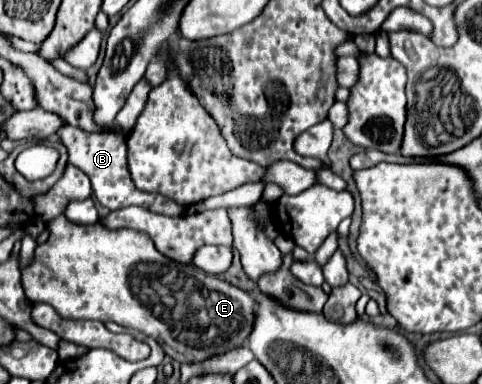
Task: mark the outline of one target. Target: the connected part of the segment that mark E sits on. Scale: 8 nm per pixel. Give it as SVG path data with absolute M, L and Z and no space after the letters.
M64 215L46 225L50 231L48 241L36 245L32 263L22 269L22 289L30 301L52 305L60 317L98 319L104 323L114 321L144 335L152 335L160 341L166 355L180 363L202 361L210 355L240 347L248 339L254 319L254 297L192 265L182 265L160 255L146 233L134 229L108 229L102 223L78 225Z

